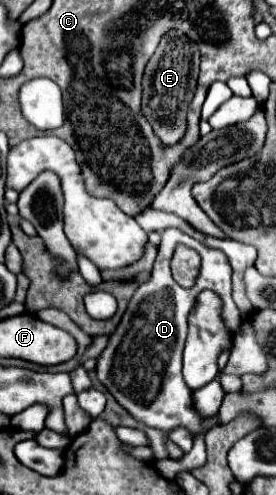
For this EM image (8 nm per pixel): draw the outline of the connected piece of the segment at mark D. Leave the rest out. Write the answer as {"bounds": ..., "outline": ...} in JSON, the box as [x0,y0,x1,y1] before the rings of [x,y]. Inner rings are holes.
{"bounds":[97,228,241,436],"outline":[[[167,228],[163,232],[163,240],[159,244],[159,254],[153,266],[153,276],[145,286],[139,286],[135,294],[129,300],[129,306],[117,326],[117,330],[109,336],[107,348],[97,358],[97,378],[105,384],[105,388],[115,396],[115,400],[139,422],[159,428],[163,432],[171,432],[177,426],[187,428],[193,436],[207,432],[209,428],[219,424],[217,416],[203,418],[195,406],[193,406],[193,390],[185,386],[183,374],[181,374],[181,356],[183,346],[187,338],[187,314],[191,312],[195,298],[201,290],[215,290],[223,298],[223,316],[231,332],[239,328],[241,312],[233,302],[231,296],[231,264],[227,256],[221,250],[207,248],[203,242],[187,236],[185,232],[177,228]],[[183,242],[189,248],[197,250],[203,256],[201,272],[191,288],[181,288],[175,284],[169,268],[169,260],[173,256],[175,246]],[[157,384],[157,392],[153,392],[153,386]]]}

